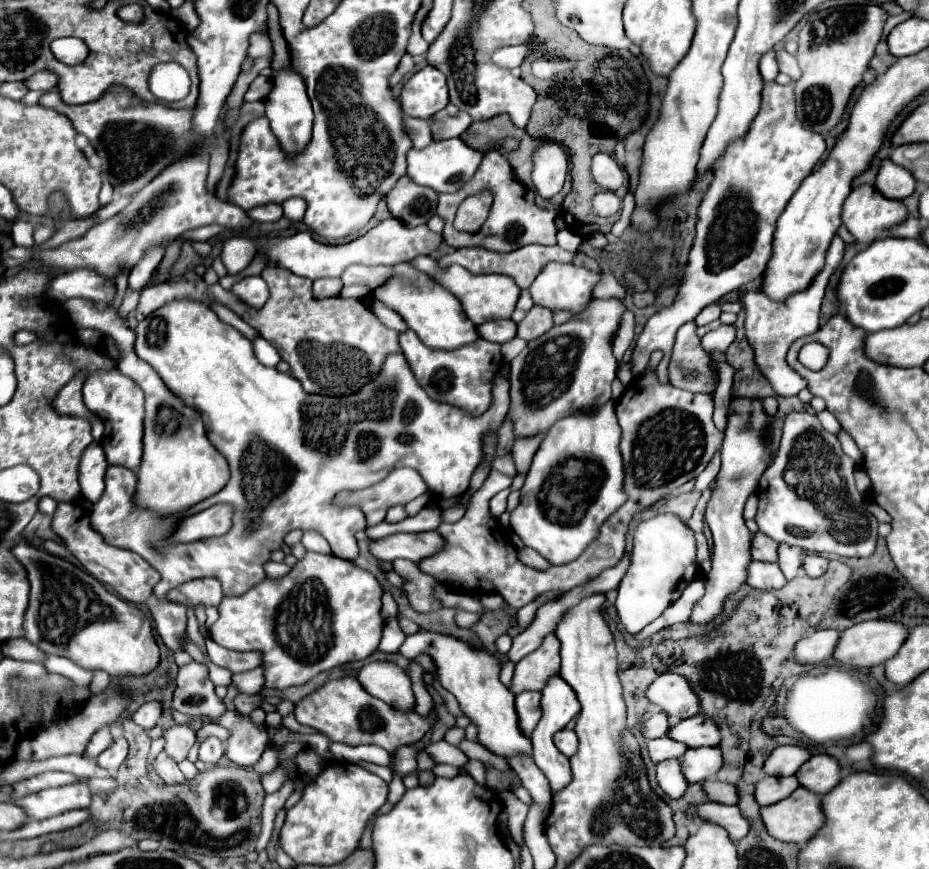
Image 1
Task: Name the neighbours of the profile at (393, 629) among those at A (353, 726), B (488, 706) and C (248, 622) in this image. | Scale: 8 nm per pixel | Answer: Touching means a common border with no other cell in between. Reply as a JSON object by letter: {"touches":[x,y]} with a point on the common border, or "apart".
{"A":"apart","B":{"touches":[401,644]},"C":{"touches":[381,635]}}

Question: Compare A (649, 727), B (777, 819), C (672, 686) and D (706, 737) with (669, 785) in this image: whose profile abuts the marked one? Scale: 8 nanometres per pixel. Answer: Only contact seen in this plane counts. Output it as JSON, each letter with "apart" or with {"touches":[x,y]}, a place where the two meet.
{"A":"apart","B":"apart","C":"apart","D":"apart"}

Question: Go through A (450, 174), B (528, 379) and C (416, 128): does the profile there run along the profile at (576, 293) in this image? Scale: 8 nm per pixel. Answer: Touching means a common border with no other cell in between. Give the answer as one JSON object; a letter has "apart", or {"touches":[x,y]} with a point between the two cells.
{"A":"apart","B":{"touches":[584,307]},"C":"apart"}

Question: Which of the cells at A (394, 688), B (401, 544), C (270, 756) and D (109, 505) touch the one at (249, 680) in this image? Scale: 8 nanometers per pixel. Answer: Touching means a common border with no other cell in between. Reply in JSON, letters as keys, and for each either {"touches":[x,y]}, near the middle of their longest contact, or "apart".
{"A":"apart","B":"apart","C":"apart","D":"apart"}

